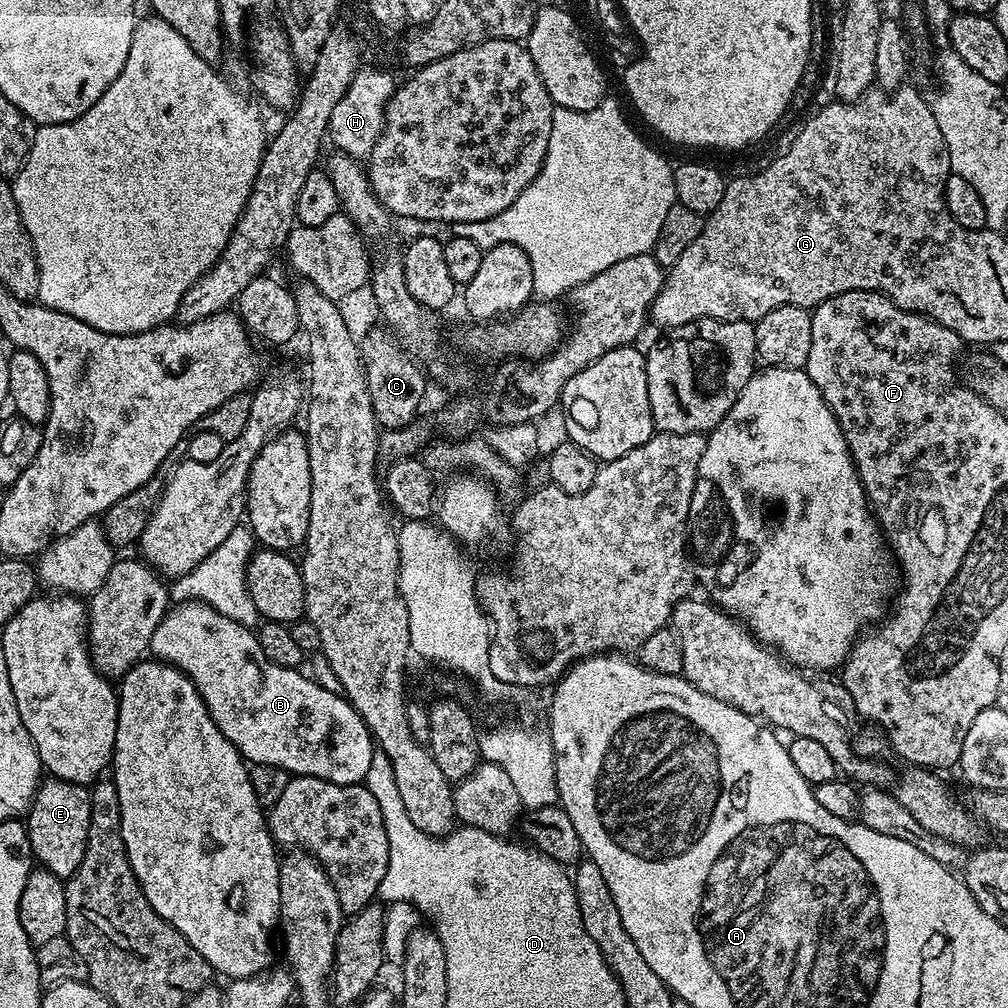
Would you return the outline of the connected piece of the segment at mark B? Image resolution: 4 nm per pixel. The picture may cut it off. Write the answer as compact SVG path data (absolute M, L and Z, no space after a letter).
M190 599L169 607L168 612L162 618L162 622L158 622L158 630L154 630L150 652L153 657L173 664L192 679L198 694L206 702L206 706L210 710L218 730L222 730L224 737L240 751L240 755L244 757L245 761L252 764L278 766L292 776L313 776L314 778L322 778L330 782L338 782L339 784L359 784L363 781L366 770L370 770L370 762L372 761L374 751L374 736L373 733L368 731L368 727L364 725L364 719L356 713L354 705L341 695L339 691L336 691L337 693L331 692L330 689L323 688L318 681L311 680L308 676L303 676L303 671L300 668L287 668L286 666L278 666L274 662L270 662L266 658L264 651L260 649L260 637L253 629L234 622L234 618L226 618L221 612L211 608L209 604L204 604L200 600Z

